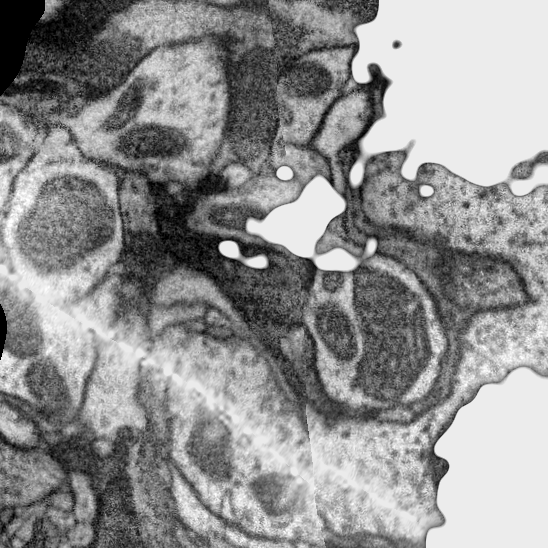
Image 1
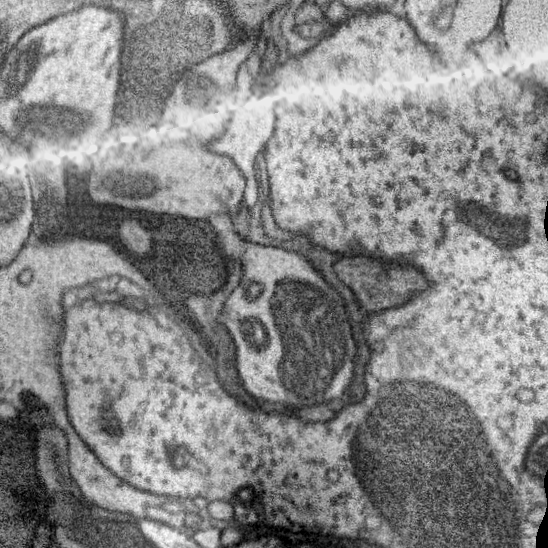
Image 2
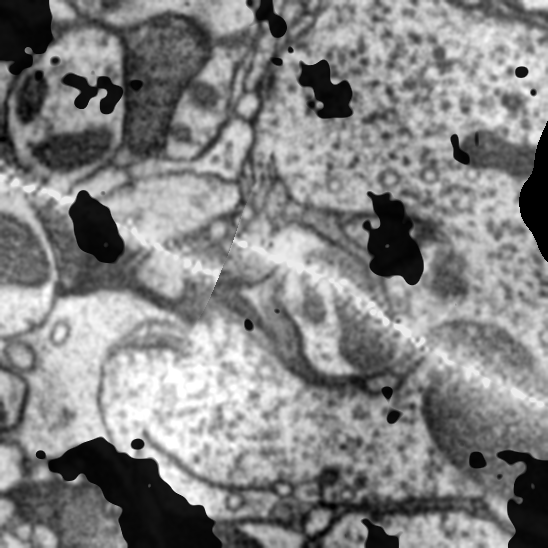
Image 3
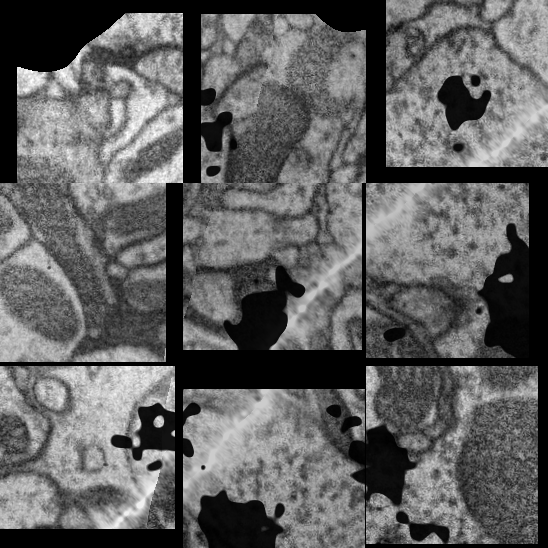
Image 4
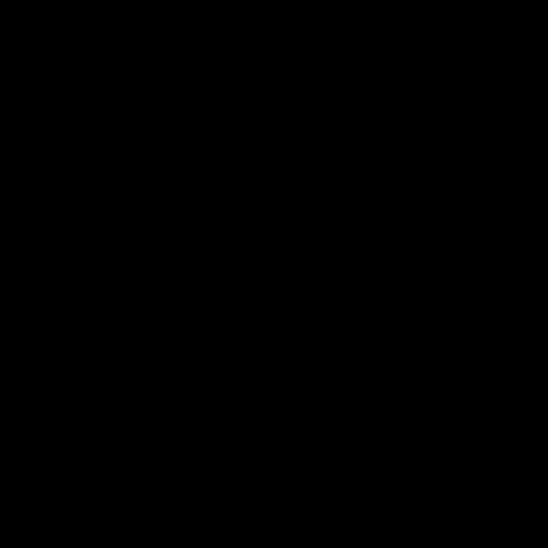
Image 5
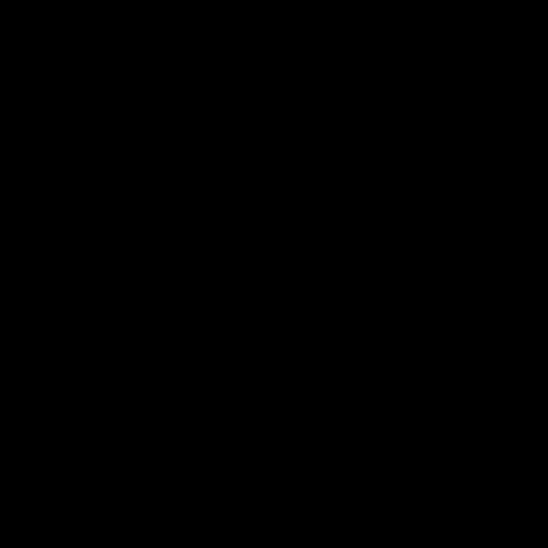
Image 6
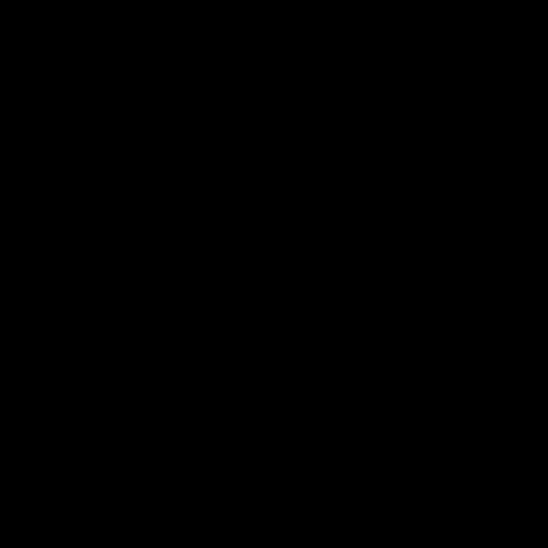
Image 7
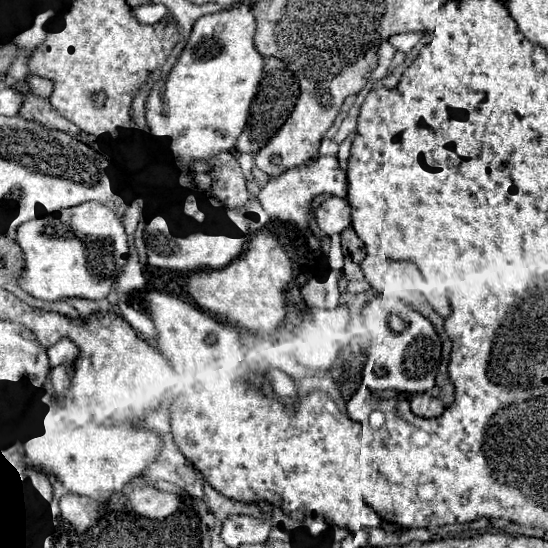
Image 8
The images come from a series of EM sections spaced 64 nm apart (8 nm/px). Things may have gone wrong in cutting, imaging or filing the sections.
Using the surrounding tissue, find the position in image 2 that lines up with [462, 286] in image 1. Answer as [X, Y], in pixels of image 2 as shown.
[380, 284]

